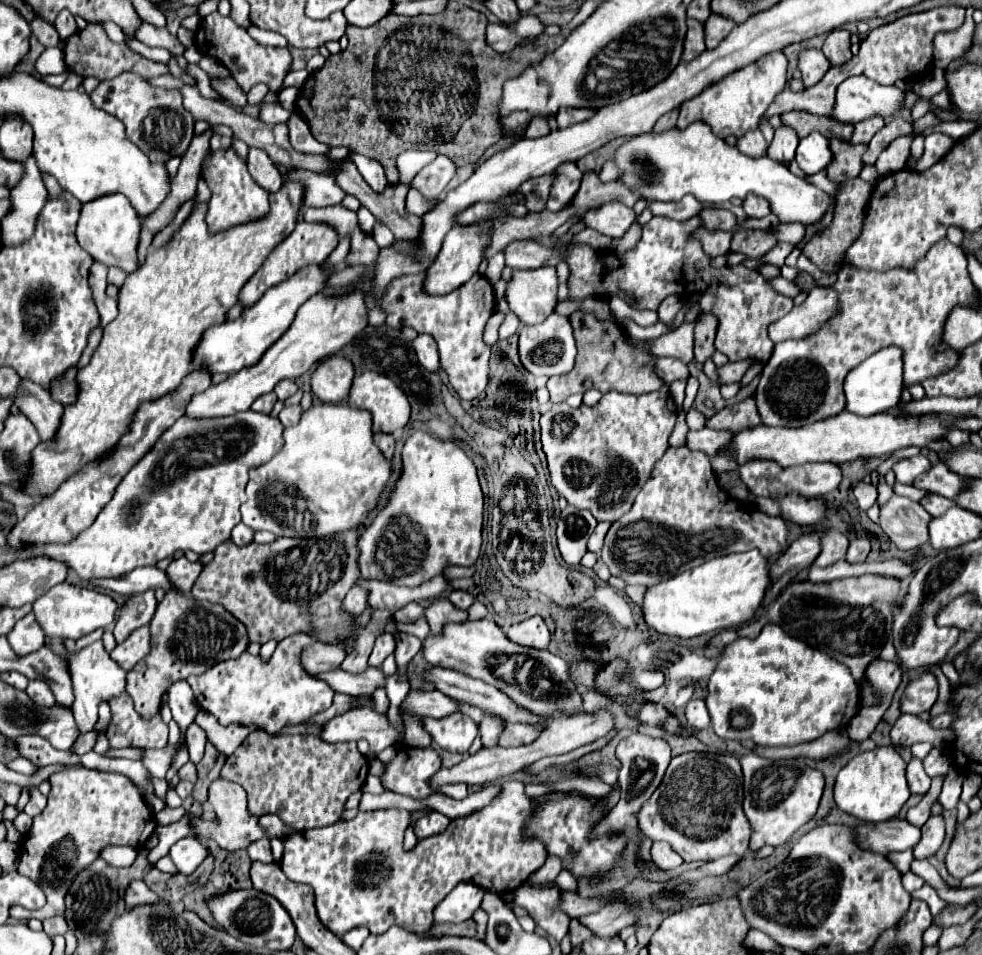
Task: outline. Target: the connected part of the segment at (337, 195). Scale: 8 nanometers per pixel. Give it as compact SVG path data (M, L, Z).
M291 169L285 175L285 183L301 183L305 193L303 193L303 203L307 207L327 207L327 205L337 205L345 197L345 191L335 185L335 181L329 175L319 175L303 169Z

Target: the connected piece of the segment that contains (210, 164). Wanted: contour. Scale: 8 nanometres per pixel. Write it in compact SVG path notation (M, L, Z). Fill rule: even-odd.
M233 149L213 151L203 161L203 179L211 189L211 199L207 203L205 215L209 233L219 233L235 225L263 219L269 213L269 191L253 181L253 177L247 171L247 165L239 159L239 155Z

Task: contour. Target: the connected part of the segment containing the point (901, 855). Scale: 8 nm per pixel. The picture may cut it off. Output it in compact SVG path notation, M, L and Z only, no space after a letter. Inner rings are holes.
M911 849L911 857L908 857L907 851L903 852L891 852L888 855L889 860L895 865L895 867L905 874L910 870L910 864L913 857L913 850Z

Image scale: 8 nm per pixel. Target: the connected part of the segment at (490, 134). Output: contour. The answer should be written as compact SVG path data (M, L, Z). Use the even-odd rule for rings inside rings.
M449 1L447 9L439 15L401 17L389 13L379 23L365 29L349 25L349 47L331 55L319 71L311 73L307 83L299 89L295 109L307 119L319 143L331 147L343 145L379 161L391 185L399 183L397 157L405 149L439 149L439 153L451 155L459 167L477 163L487 147L495 145L503 135L499 123L503 83L537 61L543 61L565 41L563 33L553 37L541 35L535 43L501 55L485 43L485 25L487 17L483 13L457 1Z

